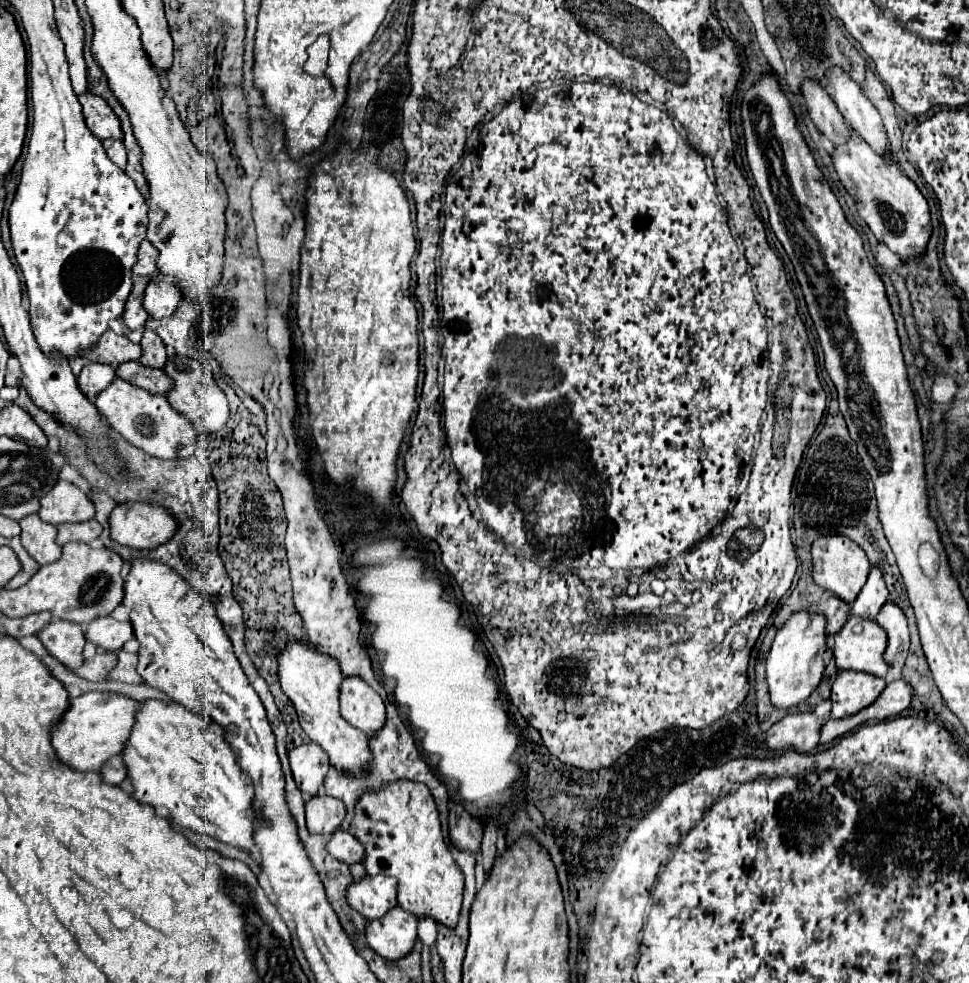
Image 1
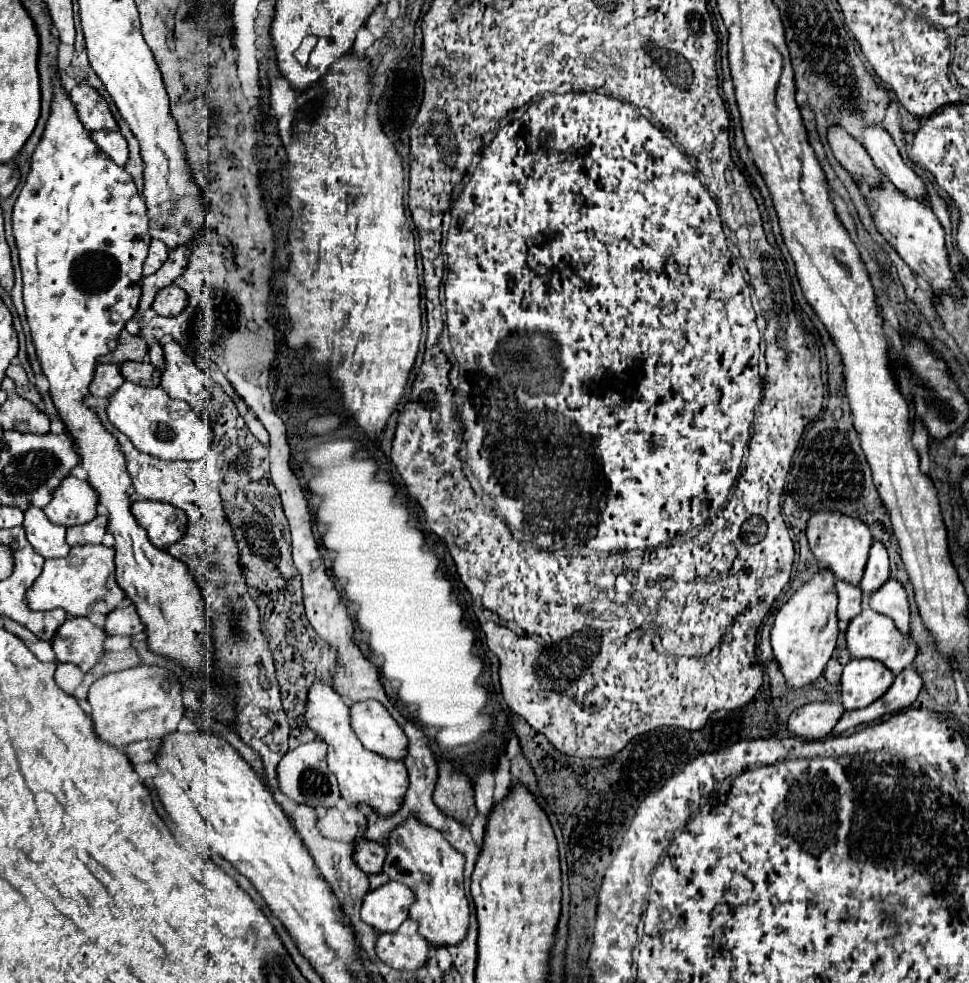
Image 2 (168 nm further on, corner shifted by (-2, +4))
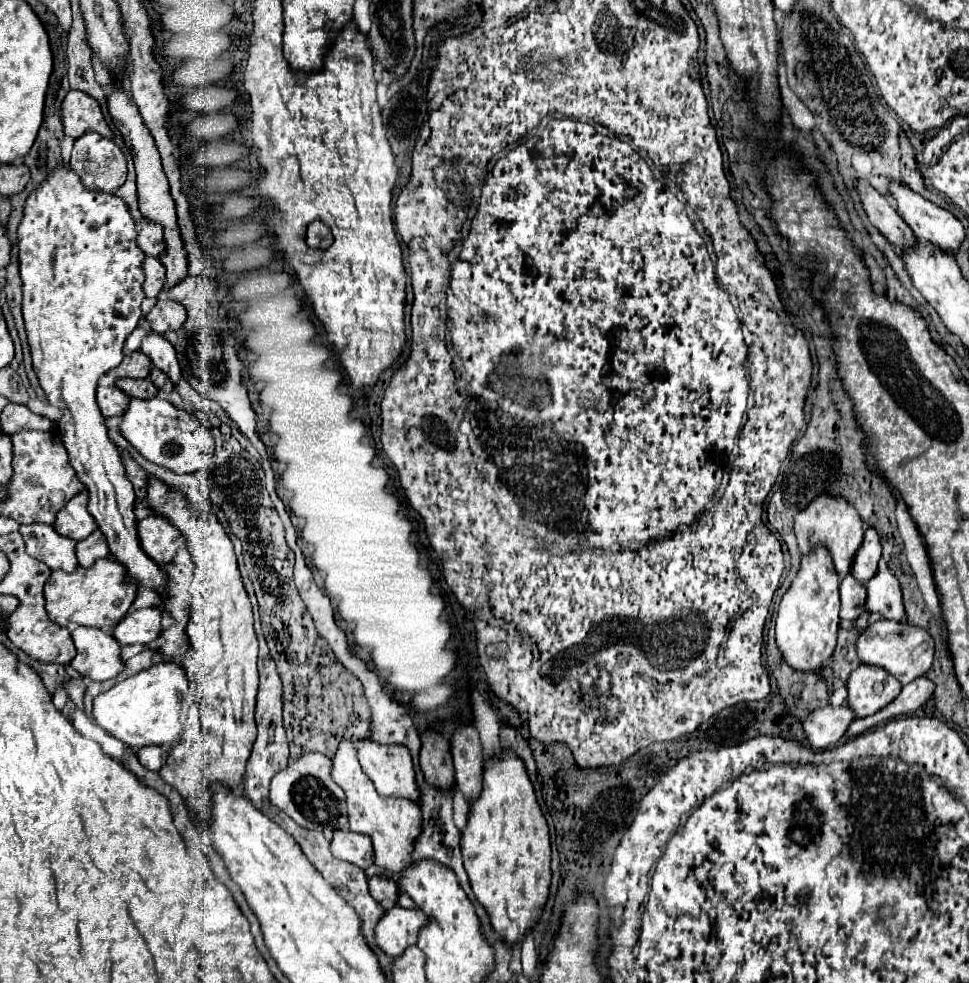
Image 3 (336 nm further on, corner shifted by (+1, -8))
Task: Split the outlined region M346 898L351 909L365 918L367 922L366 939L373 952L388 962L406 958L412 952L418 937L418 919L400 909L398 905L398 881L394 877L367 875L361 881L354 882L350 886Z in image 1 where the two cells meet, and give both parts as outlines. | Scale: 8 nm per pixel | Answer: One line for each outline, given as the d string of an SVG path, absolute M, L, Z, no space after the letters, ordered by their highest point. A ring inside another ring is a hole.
M367 875L350 886L346 898L366 922L379 921L398 905L398 881L391 876Z
M397 905L379 921L368 921L366 939L373 952L395 962L412 952L418 937L418 919Z

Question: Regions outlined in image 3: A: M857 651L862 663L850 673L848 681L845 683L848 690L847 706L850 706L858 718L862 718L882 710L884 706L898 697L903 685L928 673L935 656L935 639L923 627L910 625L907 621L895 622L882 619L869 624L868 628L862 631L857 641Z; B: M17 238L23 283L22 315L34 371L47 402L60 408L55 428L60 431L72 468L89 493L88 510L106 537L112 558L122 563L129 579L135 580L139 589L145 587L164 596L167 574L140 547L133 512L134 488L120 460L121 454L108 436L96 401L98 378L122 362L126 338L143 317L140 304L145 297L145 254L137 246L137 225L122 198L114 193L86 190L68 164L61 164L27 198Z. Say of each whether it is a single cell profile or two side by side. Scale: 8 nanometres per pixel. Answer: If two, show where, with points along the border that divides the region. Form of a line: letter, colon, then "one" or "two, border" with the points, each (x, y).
A: two, border (862, 663), (879, 665), (886, 669), (902, 685)
B: one

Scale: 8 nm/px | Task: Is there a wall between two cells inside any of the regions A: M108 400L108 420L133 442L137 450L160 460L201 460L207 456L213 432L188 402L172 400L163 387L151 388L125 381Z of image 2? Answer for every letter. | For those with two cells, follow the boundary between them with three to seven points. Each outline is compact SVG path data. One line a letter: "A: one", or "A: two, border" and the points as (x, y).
A: one

